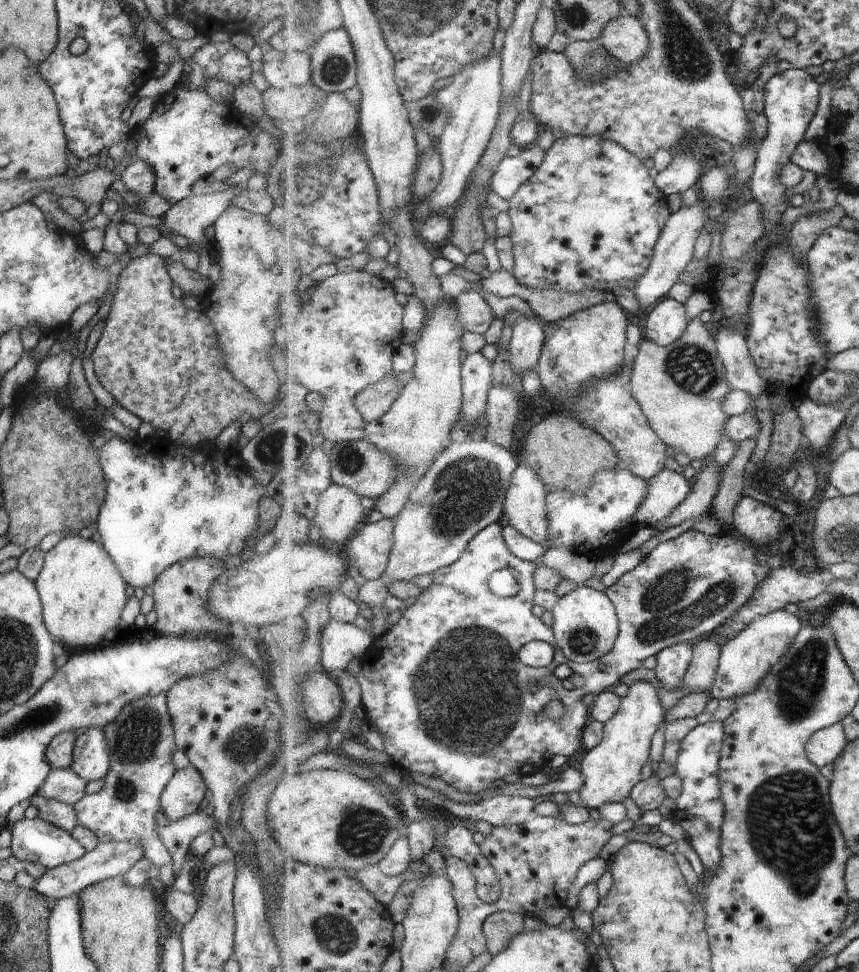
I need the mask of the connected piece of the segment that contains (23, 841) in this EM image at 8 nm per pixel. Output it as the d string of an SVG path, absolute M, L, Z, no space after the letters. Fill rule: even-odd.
M39 817L22 818L17 821L10 832L10 851L19 862L34 862L47 869L68 863L79 858L86 850L66 831L49 824Z

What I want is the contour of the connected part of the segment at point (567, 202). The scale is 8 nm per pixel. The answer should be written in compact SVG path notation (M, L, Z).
M567 134L564 139L555 140L551 148L546 151L544 164L541 165L535 174L519 187L519 190L512 195L509 201L508 216L513 224L510 240L513 244L514 265L512 275L526 287L534 289L555 289L564 293L580 293L586 289L598 291L611 291L615 289L637 288L639 279L647 274L654 260L654 250L658 240L662 238L662 232L667 220L672 215L667 204L667 195L659 190L655 179L649 174L648 166L635 153L629 152L623 145L615 141L604 139L593 135L584 137L581 135Z

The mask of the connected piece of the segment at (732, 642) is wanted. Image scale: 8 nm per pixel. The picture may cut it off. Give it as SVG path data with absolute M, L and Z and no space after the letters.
M775 611L759 620L752 622L739 636L729 639L721 648L721 658L718 673L715 677L710 693L713 699L731 698L736 699L747 693L755 692L762 684L762 680L770 674L770 670L790 651L796 636L802 631L801 620L793 613Z

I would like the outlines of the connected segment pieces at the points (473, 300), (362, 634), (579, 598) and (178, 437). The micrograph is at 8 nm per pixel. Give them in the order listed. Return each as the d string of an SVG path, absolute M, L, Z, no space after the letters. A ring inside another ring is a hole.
M468 289L460 292L455 302L458 307L458 319L464 326L464 330L478 335L487 334L494 319L487 300L476 290Z
M332 619L324 628L321 637L322 667L329 676L333 677L337 670L345 672L353 658L363 659L376 638L374 627L371 627L371 632L367 632L357 628L354 623Z
M581 584L574 591L561 597L552 610L555 638L565 656L576 663L590 663L602 659L613 650L620 633L618 612L606 591L599 591Z
M146 253L123 264L103 330L91 357L99 384L115 402L151 425L156 433L157 430L167 431L171 442L191 446L200 440L213 441L229 422L235 420L242 425L247 419L259 418L278 403L279 396L271 402L260 403L248 388L232 378L220 360L220 348L211 321L196 303L185 296L173 297L171 283L164 259L159 255Z

